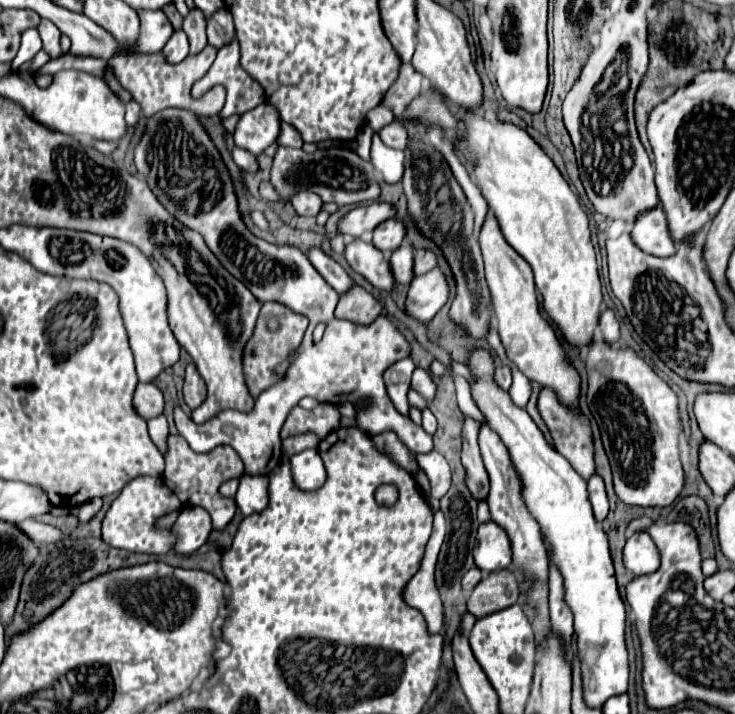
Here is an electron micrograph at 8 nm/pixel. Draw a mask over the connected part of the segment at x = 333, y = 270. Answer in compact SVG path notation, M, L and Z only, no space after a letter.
M309 248L307 258L309 258L309 262L317 268L317 272L319 272L339 294L343 294L345 290L349 290L349 288L355 284L355 282L349 278L349 274L347 274L329 254L325 254L321 248Z

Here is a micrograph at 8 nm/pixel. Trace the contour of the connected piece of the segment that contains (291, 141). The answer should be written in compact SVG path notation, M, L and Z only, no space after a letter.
M281 124L281 136L277 140L279 146L291 146L291 148L301 148L303 146L303 140L301 140L301 134L291 126L291 124Z

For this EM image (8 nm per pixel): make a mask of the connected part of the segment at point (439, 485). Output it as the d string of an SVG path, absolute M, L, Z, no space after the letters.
M431 450L427 454L417 454L417 462L431 482L429 496L431 498L441 498L451 486L451 472L449 472L447 460L439 452Z

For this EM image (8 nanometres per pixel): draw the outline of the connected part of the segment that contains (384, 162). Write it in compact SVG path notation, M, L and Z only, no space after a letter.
M373 134L371 142L371 164L381 180L385 182L399 182L405 170L405 154L385 146L379 134Z

